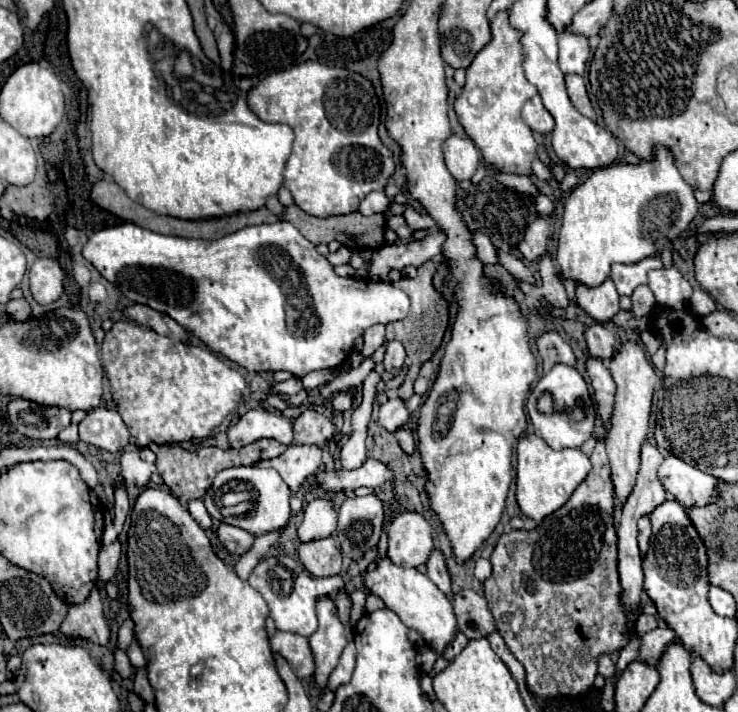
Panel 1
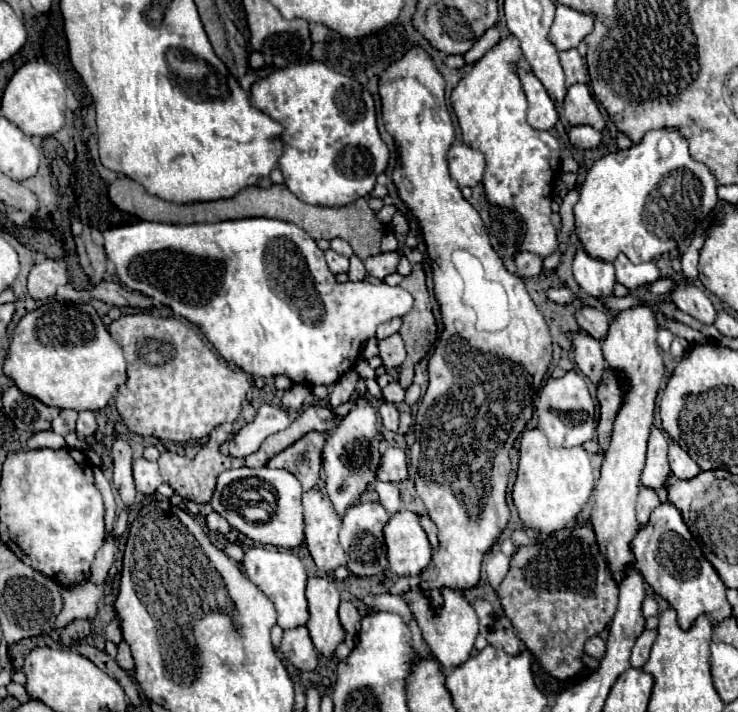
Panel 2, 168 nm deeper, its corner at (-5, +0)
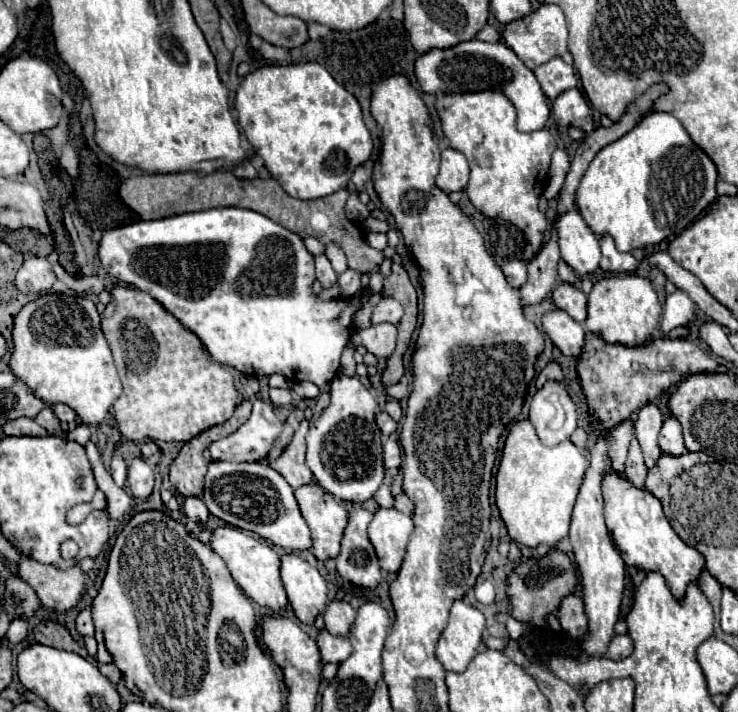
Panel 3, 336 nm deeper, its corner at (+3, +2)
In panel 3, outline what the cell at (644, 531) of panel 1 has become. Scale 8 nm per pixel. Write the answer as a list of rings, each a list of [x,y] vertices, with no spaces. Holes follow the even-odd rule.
[[[632,437],[632,441],[630,441],[624,473],[628,475],[628,479],[630,479],[636,487],[644,489],[644,479],[646,479],[648,467],[644,465],[644,457],[642,457],[642,453],[640,453],[640,443],[636,441],[636,437]]]

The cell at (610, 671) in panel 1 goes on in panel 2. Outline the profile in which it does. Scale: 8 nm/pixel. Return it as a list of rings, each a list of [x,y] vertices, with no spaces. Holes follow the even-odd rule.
[[[592,637],[592,639],[588,639],[588,643],[586,643],[586,653],[588,653],[590,657],[594,657],[596,661],[600,661],[600,659],[604,657],[604,651],[606,651],[606,643],[604,643],[602,637]]]

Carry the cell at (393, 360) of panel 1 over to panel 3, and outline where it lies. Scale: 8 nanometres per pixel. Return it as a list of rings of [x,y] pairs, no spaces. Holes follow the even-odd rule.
[[[372,325],[368,329],[358,329],[354,333],[354,343],[362,343],[376,357],[388,359],[396,347],[396,327],[394,325]]]

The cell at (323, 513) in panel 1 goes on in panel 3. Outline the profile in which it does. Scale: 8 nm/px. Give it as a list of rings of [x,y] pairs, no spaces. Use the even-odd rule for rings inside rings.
[[[338,373],[330,383],[330,405],[316,421],[312,421],[306,435],[306,463],[312,469],[318,485],[348,503],[362,503],[374,497],[386,475],[380,443],[382,433],[374,421],[374,411],[376,401],[360,383],[360,377]]]

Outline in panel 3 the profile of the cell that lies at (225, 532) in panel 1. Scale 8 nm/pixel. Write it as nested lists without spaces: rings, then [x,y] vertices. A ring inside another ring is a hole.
[[[184,497],[182,511],[188,519],[192,519],[196,523],[204,523],[210,517],[210,513],[208,513],[208,509],[200,497]]]

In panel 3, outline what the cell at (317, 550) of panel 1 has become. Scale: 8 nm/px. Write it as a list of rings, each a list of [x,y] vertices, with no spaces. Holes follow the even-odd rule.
[[[318,483],[294,489],[300,513],[312,531],[312,553],[318,561],[334,559],[340,553],[340,541],[348,525],[348,511],[336,497],[326,493]]]

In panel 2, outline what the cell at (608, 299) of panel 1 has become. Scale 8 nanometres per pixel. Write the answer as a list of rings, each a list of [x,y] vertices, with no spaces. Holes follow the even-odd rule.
[[[578,249],[574,257],[574,279],[580,285],[580,289],[596,299],[610,297],[614,293],[616,277],[614,277],[614,265],[606,261],[598,261],[588,257],[586,251]]]

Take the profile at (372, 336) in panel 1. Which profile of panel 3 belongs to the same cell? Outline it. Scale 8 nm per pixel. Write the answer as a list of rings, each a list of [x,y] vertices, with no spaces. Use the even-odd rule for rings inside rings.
[[[384,297],[376,307],[374,307],[374,313],[372,313],[372,323],[378,325],[378,323],[398,323],[400,317],[402,317],[402,305],[394,299],[394,297]]]

